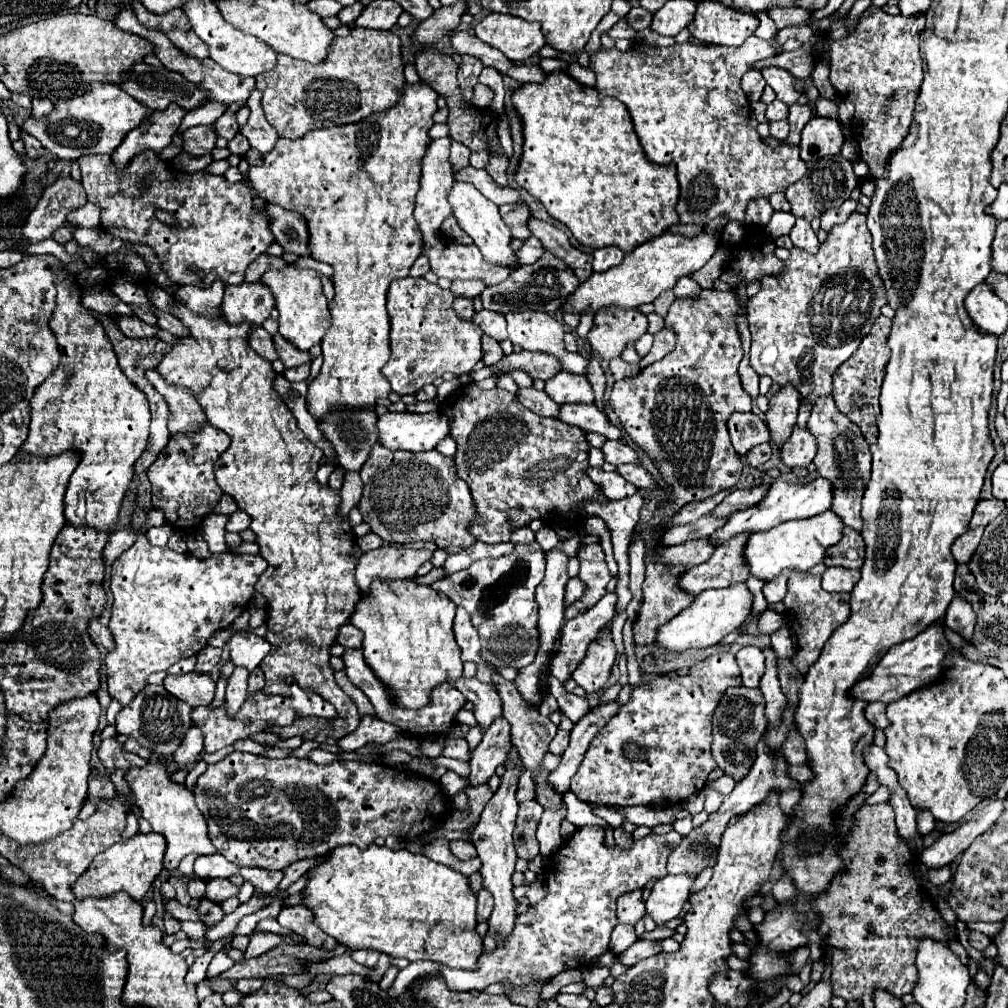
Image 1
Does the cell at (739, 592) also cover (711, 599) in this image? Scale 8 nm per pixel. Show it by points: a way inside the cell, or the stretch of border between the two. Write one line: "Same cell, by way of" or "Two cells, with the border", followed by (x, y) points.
Same cell, by way of (726, 593)

